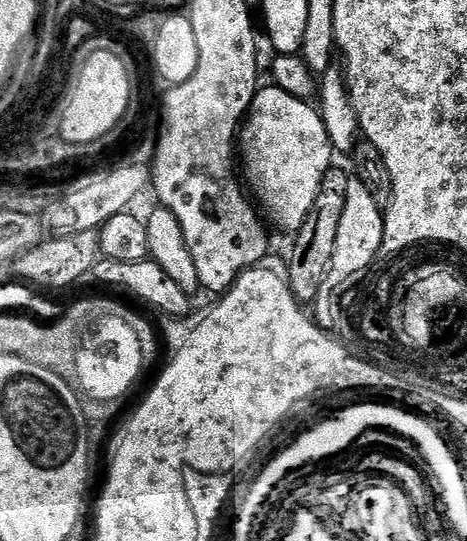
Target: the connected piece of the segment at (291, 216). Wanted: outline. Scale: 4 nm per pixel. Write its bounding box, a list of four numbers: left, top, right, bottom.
[238,84,336,234]

